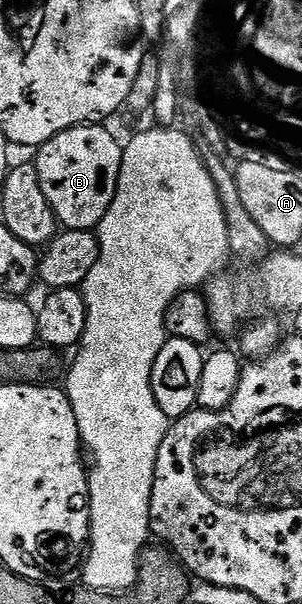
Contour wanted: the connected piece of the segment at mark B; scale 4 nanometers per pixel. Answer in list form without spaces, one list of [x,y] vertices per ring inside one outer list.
[[[102,124],[73,126],[37,147],[36,165],[40,188],[52,204],[59,223],[67,230],[93,231],[104,220],[112,204],[110,180],[120,180],[123,143],[117,142]]]

